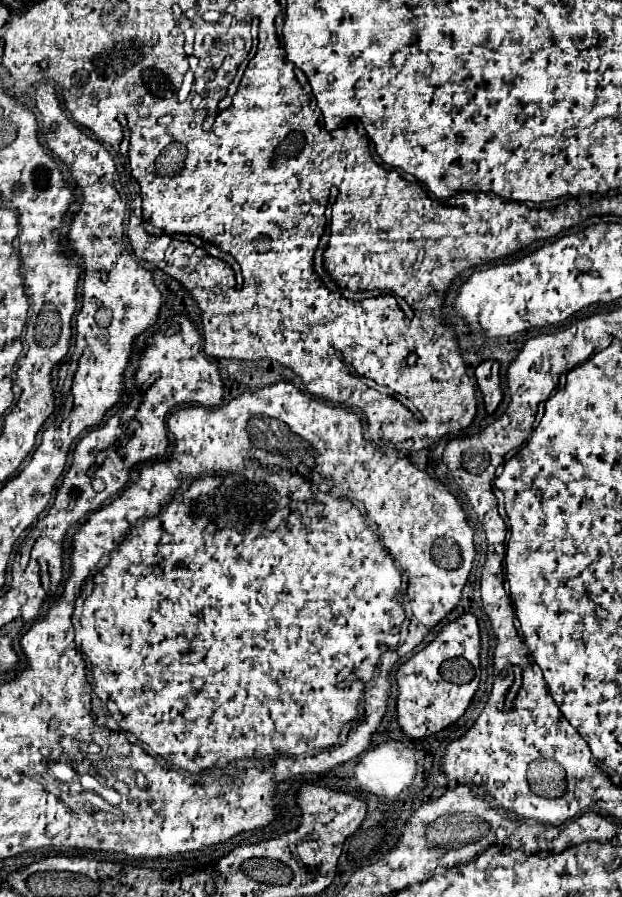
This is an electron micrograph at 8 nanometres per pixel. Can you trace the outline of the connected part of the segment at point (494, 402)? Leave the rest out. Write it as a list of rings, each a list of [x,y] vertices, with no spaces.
[[[483,361],[475,369],[475,377],[477,377],[477,385],[481,389],[483,401],[485,401],[485,409],[487,409],[487,413],[493,413],[497,409],[497,405],[501,403],[501,381],[499,381],[497,365],[491,361]]]

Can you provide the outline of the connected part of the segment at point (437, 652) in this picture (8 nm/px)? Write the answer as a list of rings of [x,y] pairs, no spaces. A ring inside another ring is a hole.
[[[469,613],[457,617],[455,621],[441,627],[437,637],[419,653],[415,653],[409,661],[399,665],[397,671],[397,723],[401,731],[409,737],[425,737],[433,735],[439,729],[455,723],[465,709],[469,707],[477,685],[481,679],[479,657],[479,625],[477,619]],[[465,661],[475,669],[475,675],[469,683],[457,683],[457,665],[465,665]],[[443,673],[451,673],[447,679]]]

